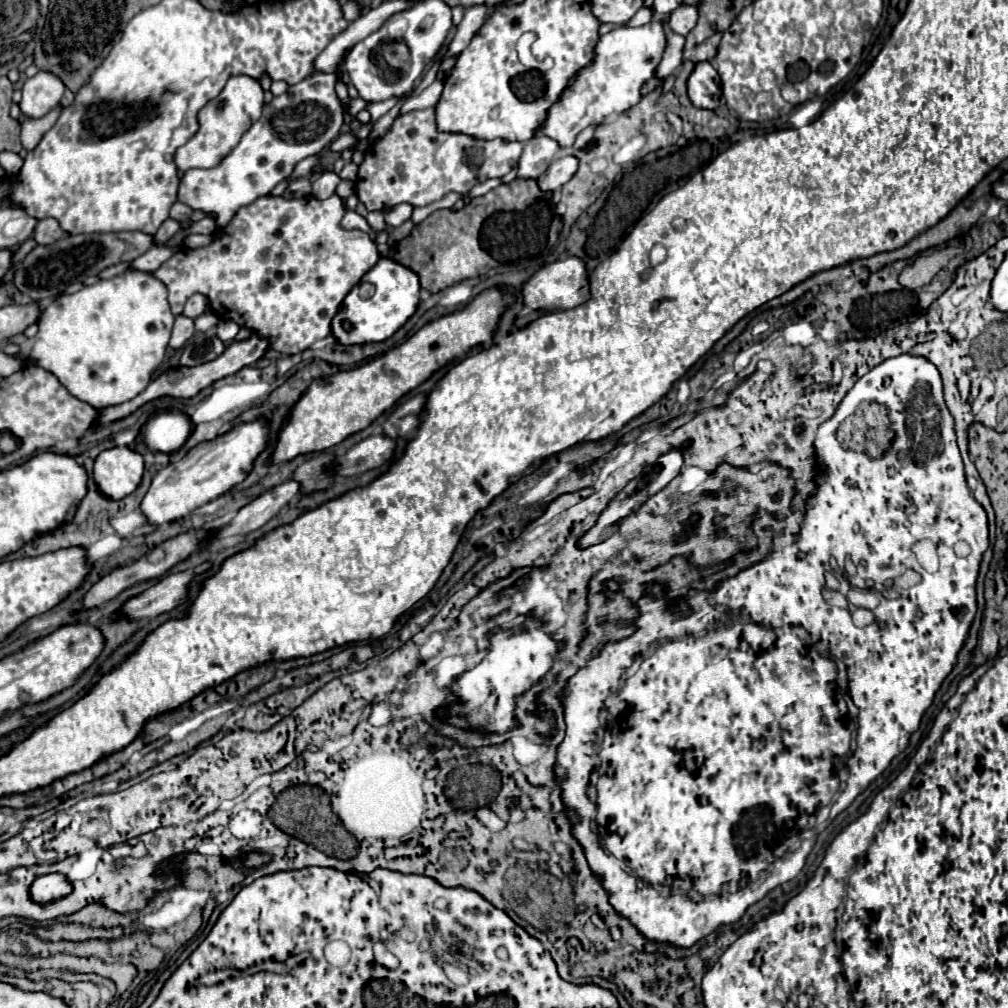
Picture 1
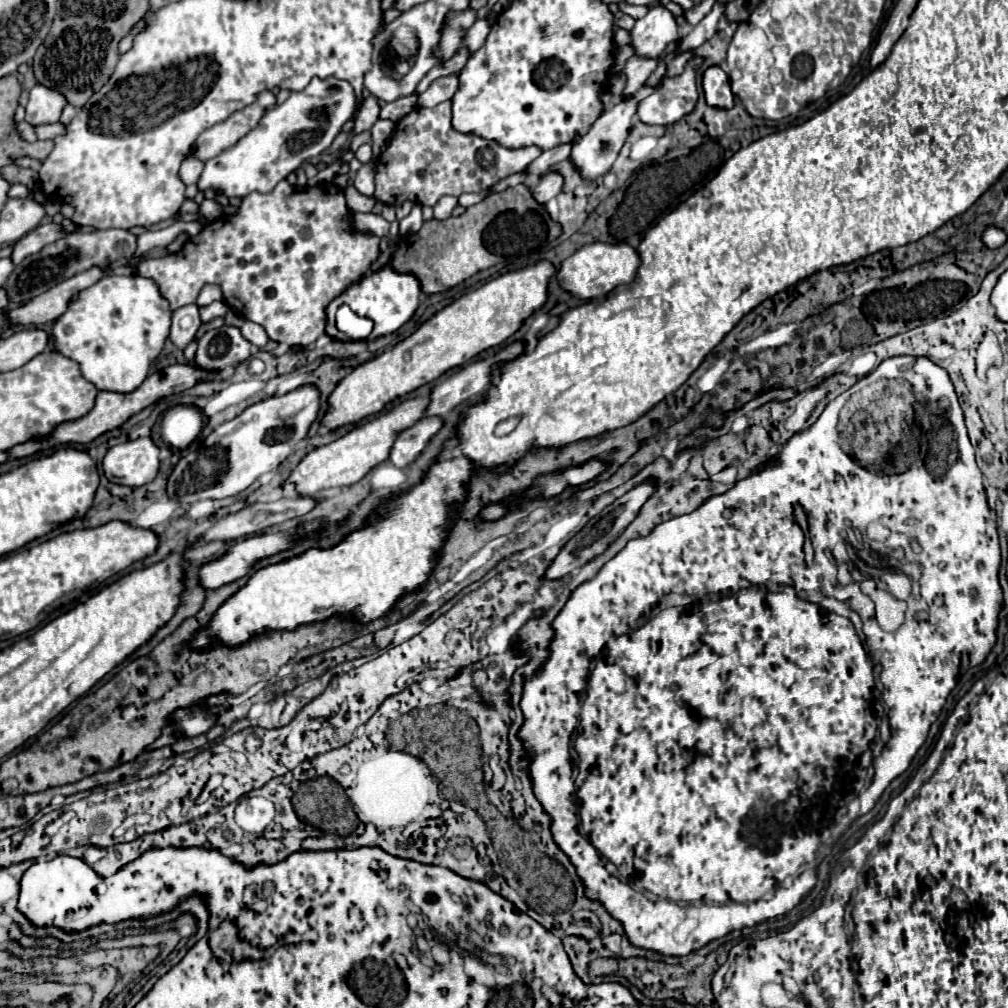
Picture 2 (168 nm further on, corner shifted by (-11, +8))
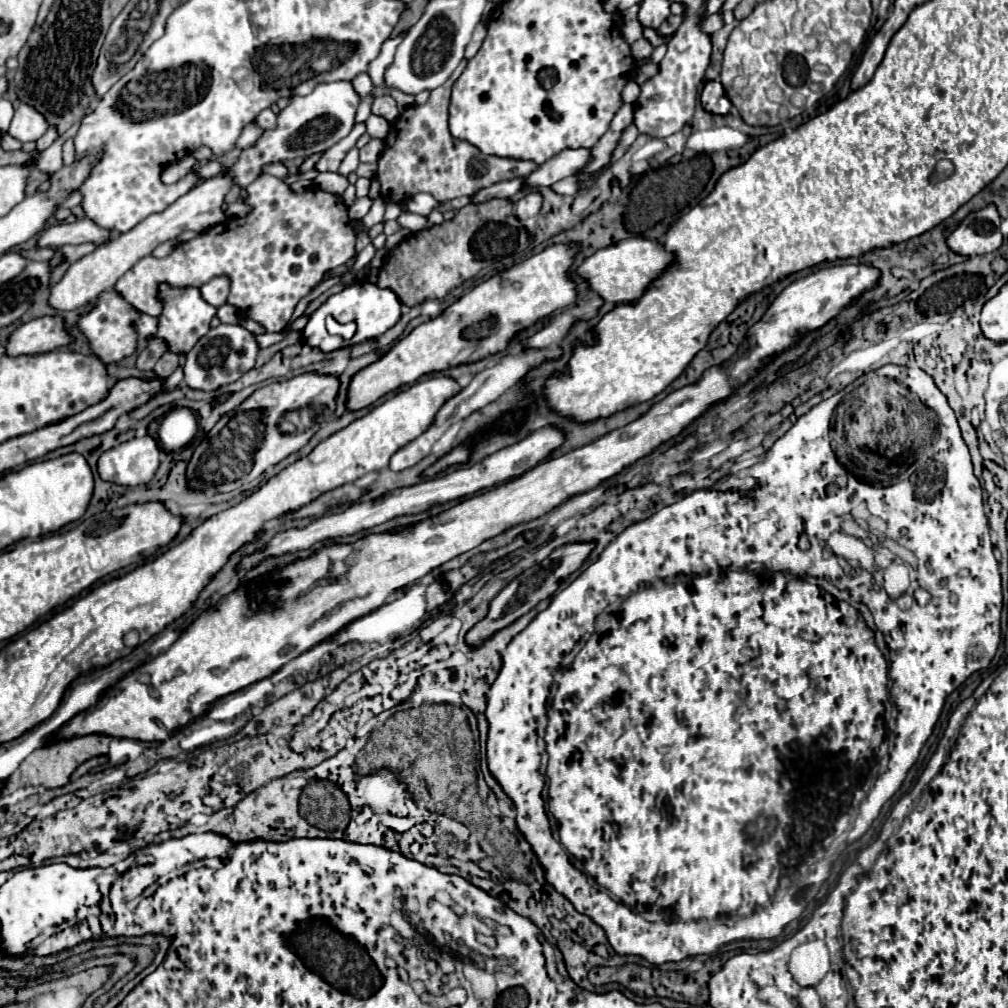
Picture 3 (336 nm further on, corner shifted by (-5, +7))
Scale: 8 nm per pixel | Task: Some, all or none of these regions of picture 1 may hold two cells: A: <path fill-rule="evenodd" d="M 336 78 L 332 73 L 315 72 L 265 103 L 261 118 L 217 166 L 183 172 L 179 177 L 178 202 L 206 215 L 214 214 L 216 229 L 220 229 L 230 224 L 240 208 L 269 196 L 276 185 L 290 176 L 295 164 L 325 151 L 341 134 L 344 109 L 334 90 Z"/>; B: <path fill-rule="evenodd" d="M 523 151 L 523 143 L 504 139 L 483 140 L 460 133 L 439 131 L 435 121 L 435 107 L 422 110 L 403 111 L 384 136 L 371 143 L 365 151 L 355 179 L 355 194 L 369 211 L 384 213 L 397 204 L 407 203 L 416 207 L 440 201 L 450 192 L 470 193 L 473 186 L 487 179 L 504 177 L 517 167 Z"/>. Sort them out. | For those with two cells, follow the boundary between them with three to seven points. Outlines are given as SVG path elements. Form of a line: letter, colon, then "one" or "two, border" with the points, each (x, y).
A: one
B: one

